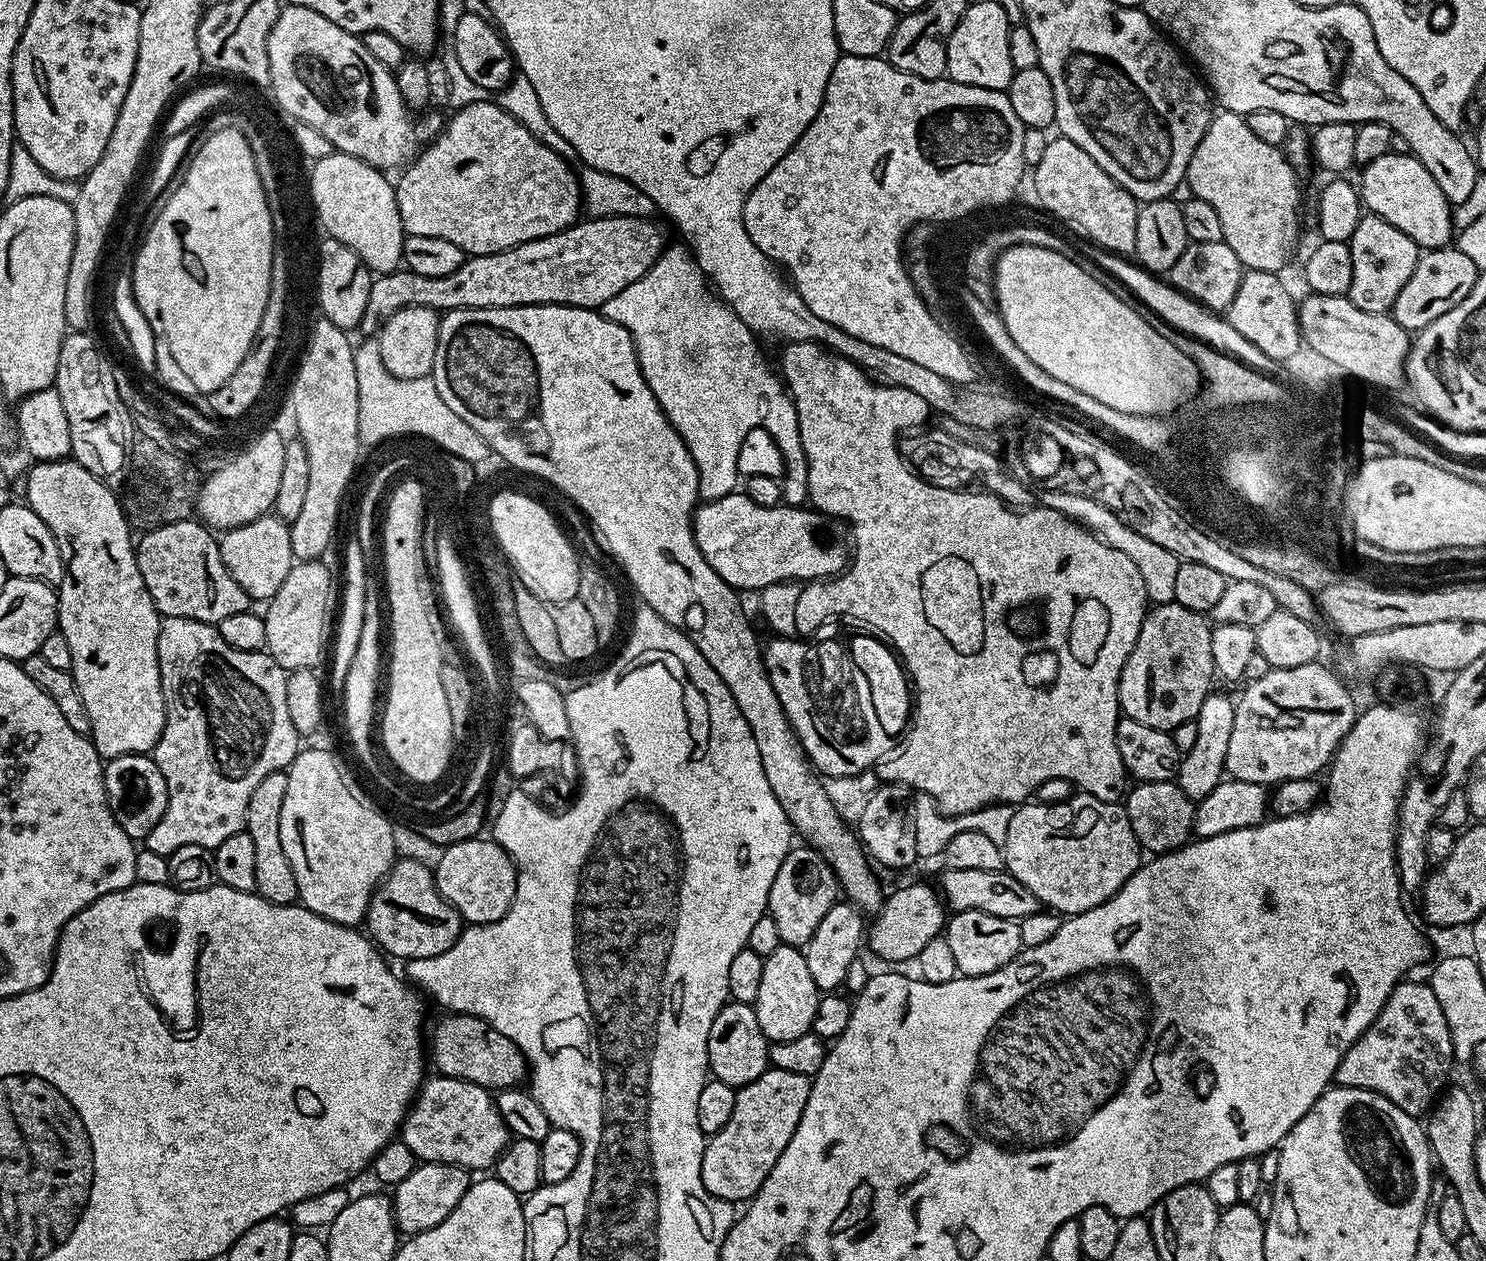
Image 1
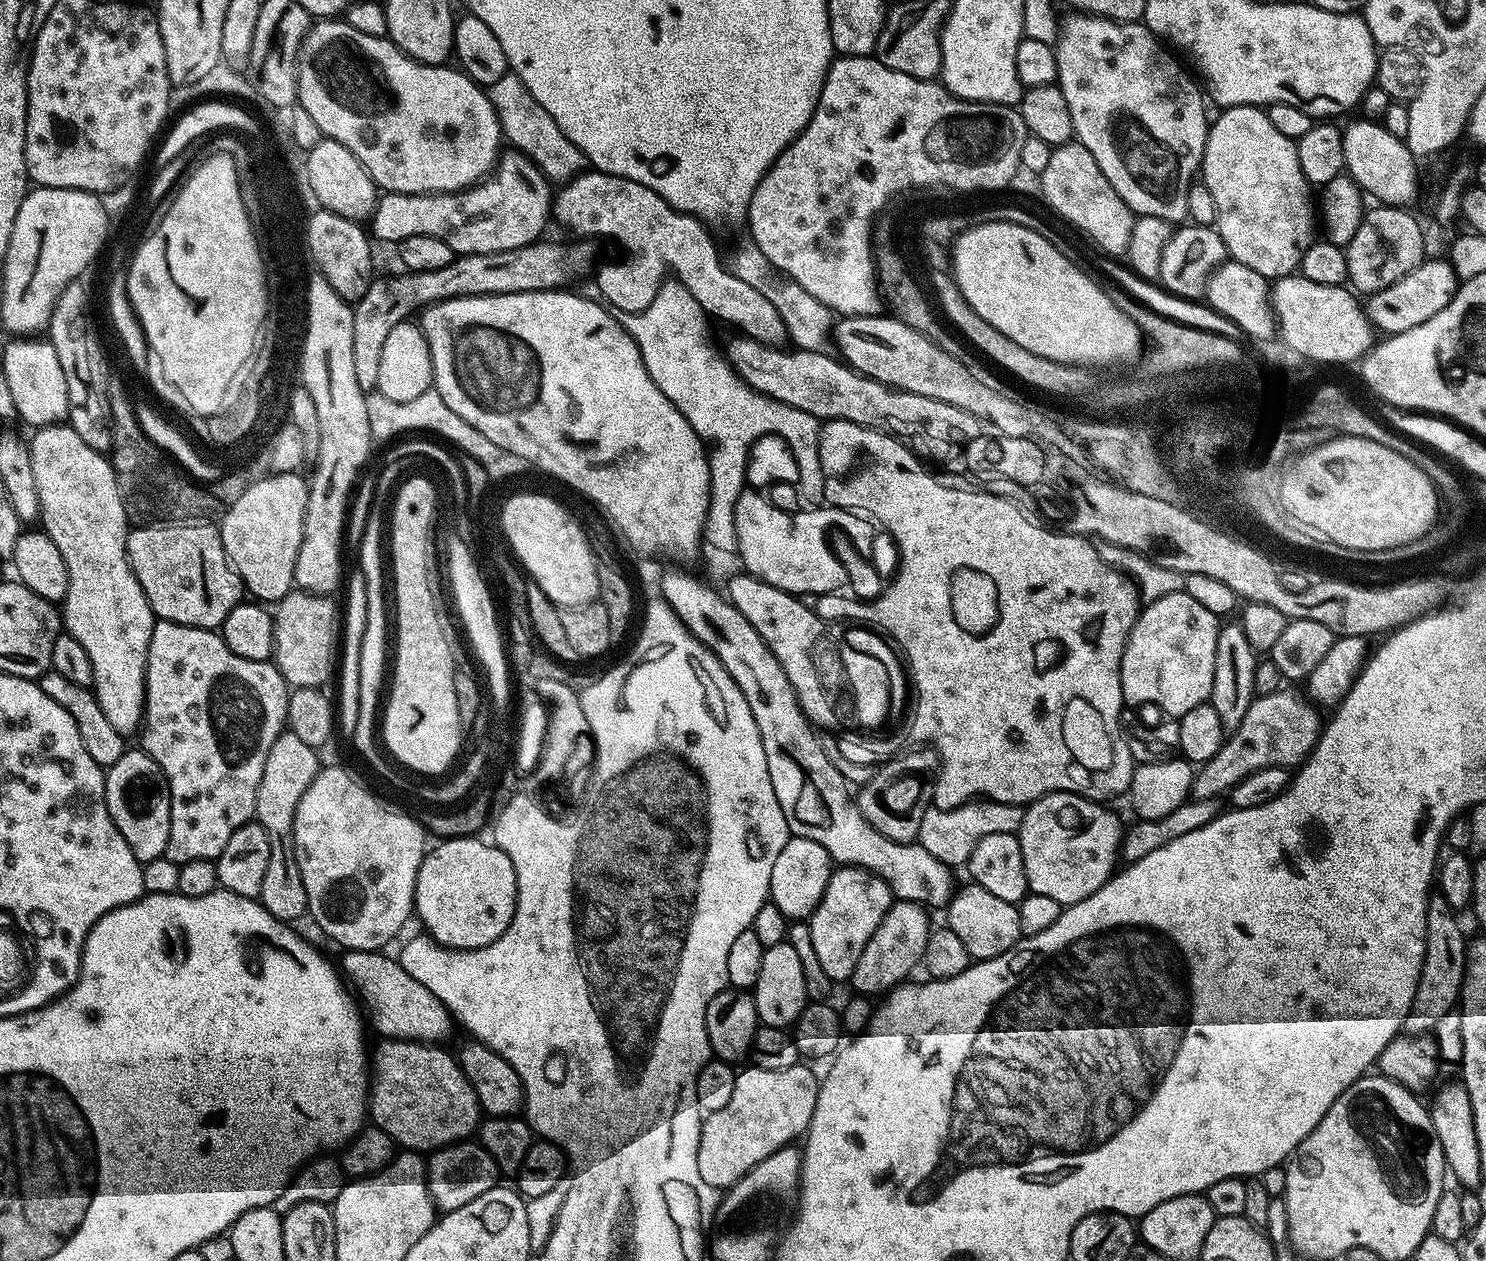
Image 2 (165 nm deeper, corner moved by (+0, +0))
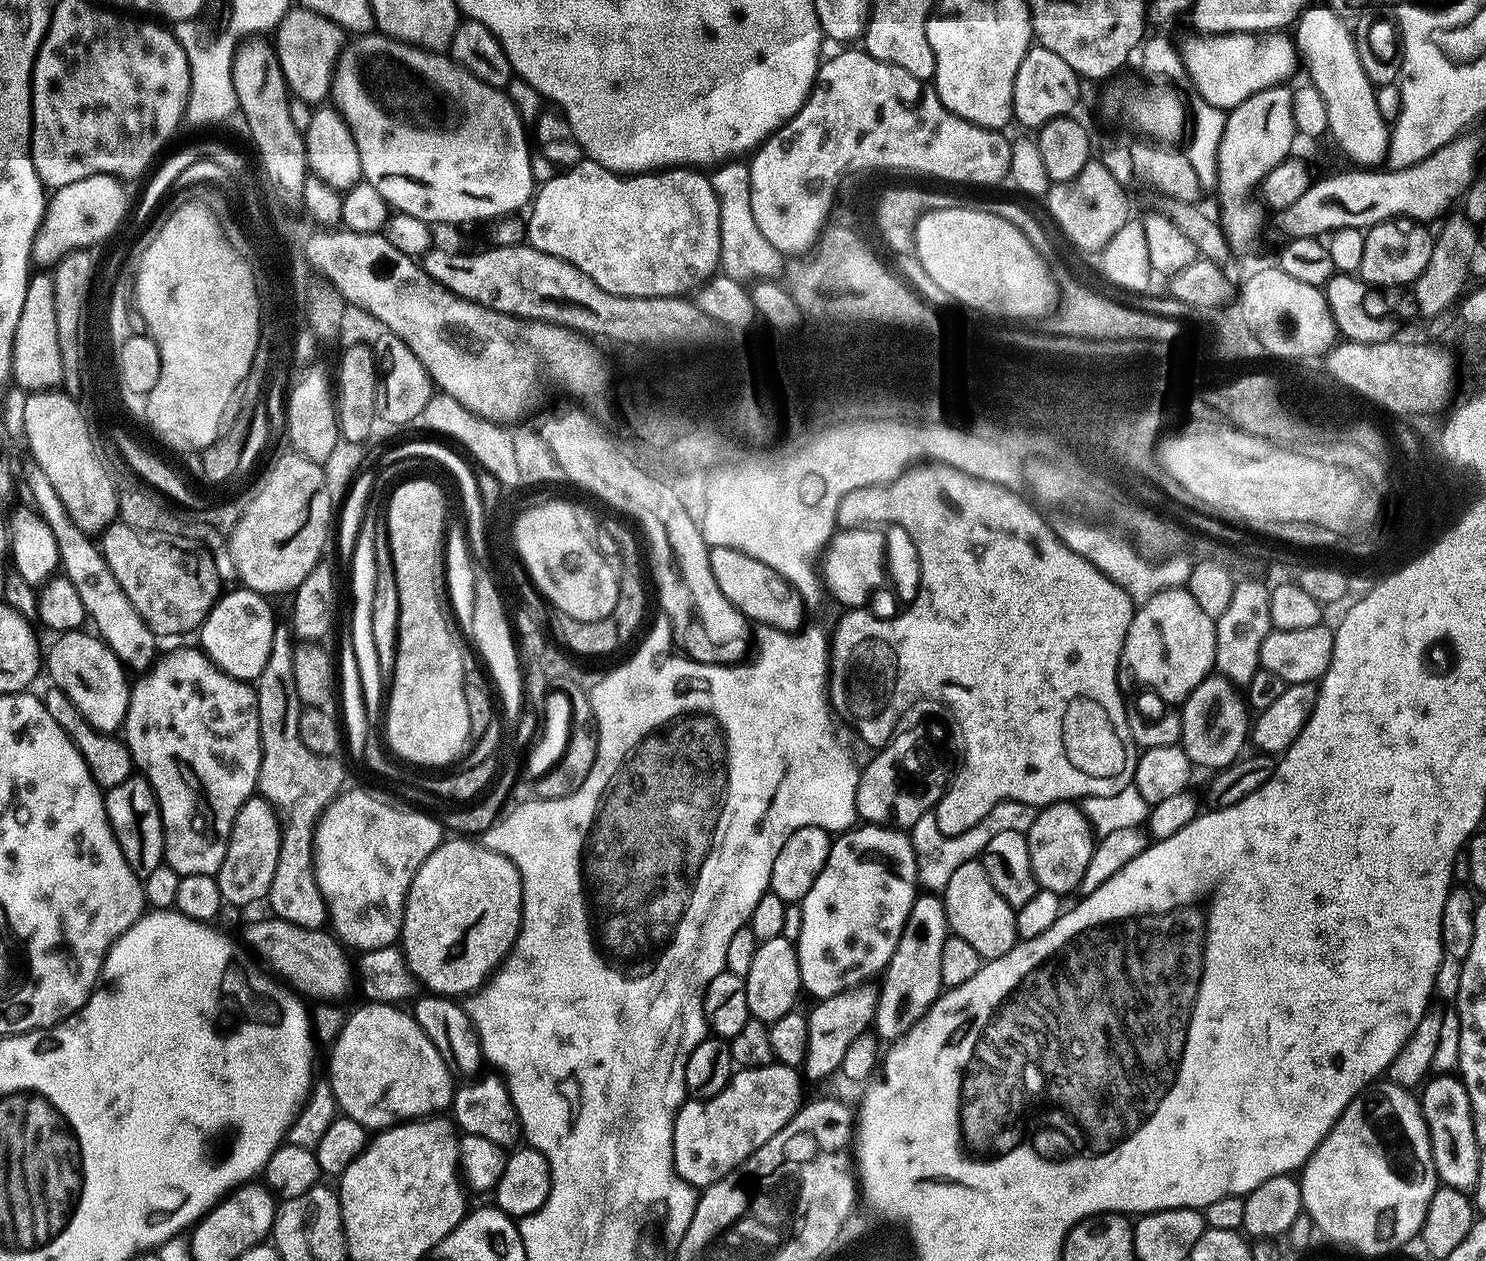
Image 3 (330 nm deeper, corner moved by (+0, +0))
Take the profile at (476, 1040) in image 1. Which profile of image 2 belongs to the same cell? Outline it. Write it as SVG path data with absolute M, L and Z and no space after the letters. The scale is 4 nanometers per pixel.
M348 950L343 955L343 975L346 977L347 983L354 989L359 1003L366 1006L367 1023L371 1027L372 1024L376 1027L380 1038L436 1044L444 1042L444 1039L451 1034L452 1027L454 1027L452 1013L448 1011L444 1002L436 997L435 992L426 990L426 986L422 986L422 982L410 978L410 974L406 974L406 970L402 970L399 959L392 957L391 960L390 957L384 956L388 954L383 951L358 950L354 952Z

